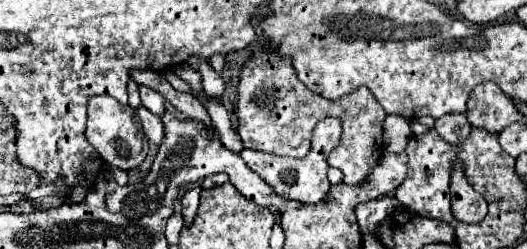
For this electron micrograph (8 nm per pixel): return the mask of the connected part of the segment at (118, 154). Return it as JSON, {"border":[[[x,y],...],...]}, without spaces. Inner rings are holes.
{"border":[[[93,96],[89,100],[89,118],[87,118],[85,136],[107,164],[117,166],[125,172],[135,170],[149,152],[149,142],[147,136],[143,134],[143,128],[139,126],[135,110],[131,106],[119,104],[111,96]]]}

